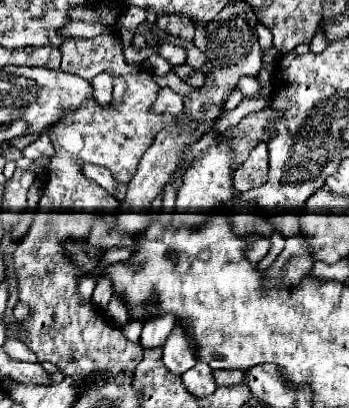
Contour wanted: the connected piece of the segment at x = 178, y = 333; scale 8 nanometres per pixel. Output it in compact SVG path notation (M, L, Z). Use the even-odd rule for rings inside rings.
M180 324L174 326L170 332L166 344L164 344L164 356L162 356L166 368L174 374L184 374L188 368L192 368L196 360L196 348L192 348L192 340L184 336L184 328Z

